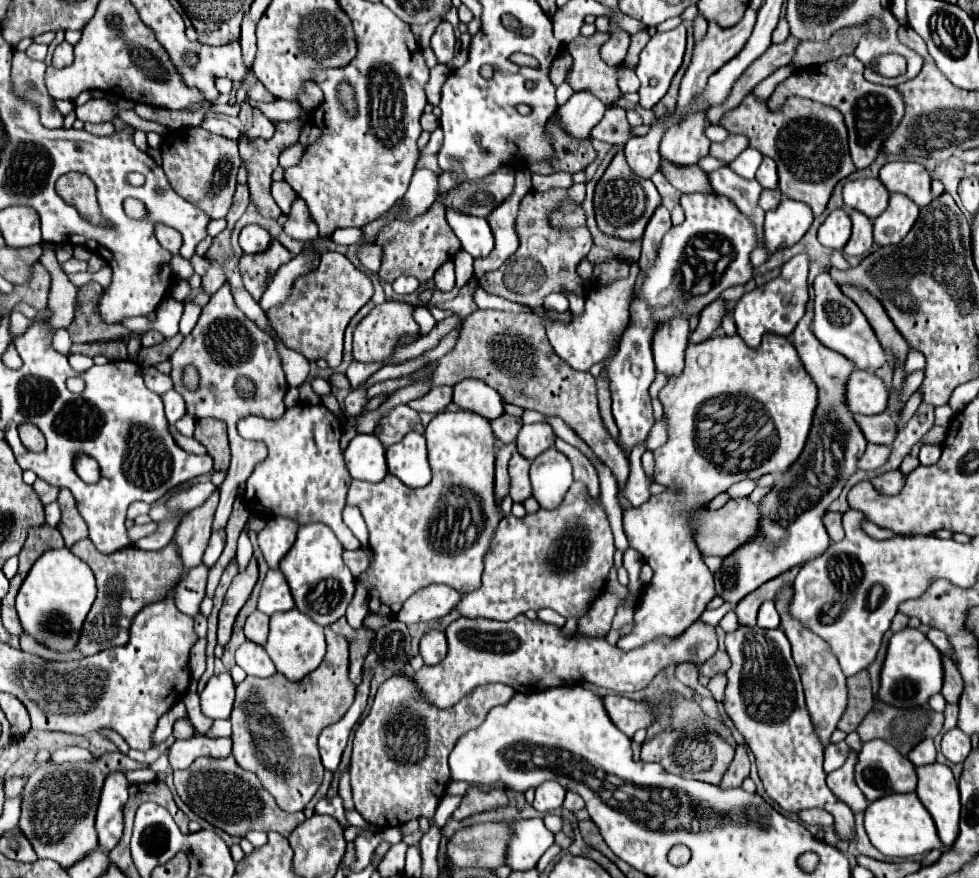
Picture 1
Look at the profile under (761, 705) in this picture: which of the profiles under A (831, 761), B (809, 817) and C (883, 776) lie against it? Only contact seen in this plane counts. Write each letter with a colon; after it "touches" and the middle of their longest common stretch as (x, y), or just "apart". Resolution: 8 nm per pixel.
A: touches (823, 761)
B: touches (820, 808)
C: apart

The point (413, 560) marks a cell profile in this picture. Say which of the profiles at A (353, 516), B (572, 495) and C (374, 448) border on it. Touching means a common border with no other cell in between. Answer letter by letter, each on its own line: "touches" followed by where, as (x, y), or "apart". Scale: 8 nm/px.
A: touches (363, 519)
B: touches (483, 559)
C: touches (368, 481)

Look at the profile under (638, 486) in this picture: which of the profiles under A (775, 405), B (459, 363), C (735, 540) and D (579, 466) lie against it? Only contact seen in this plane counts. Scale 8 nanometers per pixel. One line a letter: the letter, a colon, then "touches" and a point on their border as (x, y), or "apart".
A: touches (641, 503)
B: touches (628, 473)
C: apart
D: apart

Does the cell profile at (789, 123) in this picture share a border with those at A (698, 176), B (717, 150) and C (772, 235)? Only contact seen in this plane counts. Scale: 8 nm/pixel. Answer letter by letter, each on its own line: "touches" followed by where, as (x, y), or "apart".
A: apart
B: touches (742, 134)
C: touches (801, 201)

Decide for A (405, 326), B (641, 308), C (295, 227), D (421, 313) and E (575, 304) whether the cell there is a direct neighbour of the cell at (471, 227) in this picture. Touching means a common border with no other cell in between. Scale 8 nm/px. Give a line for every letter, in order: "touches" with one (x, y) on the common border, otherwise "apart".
A: apart
B: apart
C: apart
D: apart
E: apart

